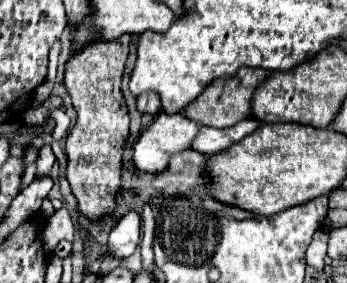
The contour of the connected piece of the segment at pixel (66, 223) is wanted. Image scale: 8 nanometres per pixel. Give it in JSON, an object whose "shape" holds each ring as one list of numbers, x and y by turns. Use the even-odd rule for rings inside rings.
{"shape":[[63,206,47,220,47,224,43,228,43,248,45,248,45,254,51,254,61,240,73,242,73,238,75,238,75,226,73,226,69,210]]}

